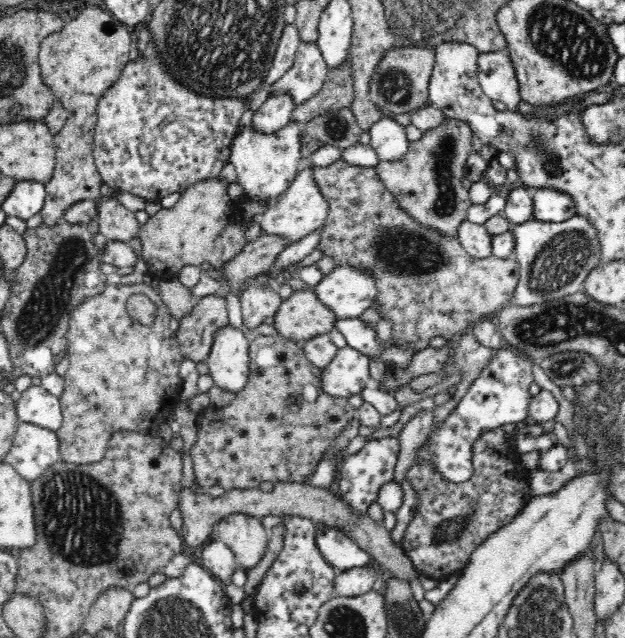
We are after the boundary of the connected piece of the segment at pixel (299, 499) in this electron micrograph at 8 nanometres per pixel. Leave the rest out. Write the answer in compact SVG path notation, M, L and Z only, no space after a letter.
M274 482L271 491L262 491L258 488L234 488L215 498L208 495L206 489L202 490L194 484L191 488L181 489L177 509L183 521L179 533L184 543L192 547L208 543L213 538L215 525L229 513L245 513L257 518L266 517L266 515L300 516L313 521L315 525L325 525L330 529L345 533L360 549L385 565L388 574L401 580L419 576L411 559L398 544L391 541L390 532L386 528L376 525L367 513L356 512L346 500L342 500L332 491L312 487L305 483Z

